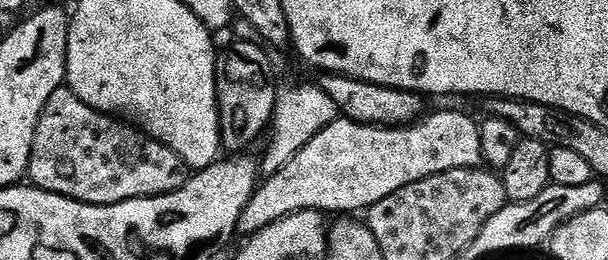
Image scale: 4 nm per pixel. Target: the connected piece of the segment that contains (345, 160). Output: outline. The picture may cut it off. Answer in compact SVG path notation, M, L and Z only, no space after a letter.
M438 110L427 113L421 122L412 126L365 126L344 117L338 117L324 132L312 136L300 152L280 172L269 175L254 191L252 200L248 200L248 208L240 216L238 234L249 236L259 234L268 224L276 224L276 220L284 220L284 216L292 216L305 210L321 210L327 216L350 216L354 210L369 211L370 207L380 204L384 196L392 196L392 192L400 192L400 188L408 188L408 184L416 184L416 180L424 180L428 176L436 176L449 170L476 170L483 165L480 148L479 123L458 110Z

